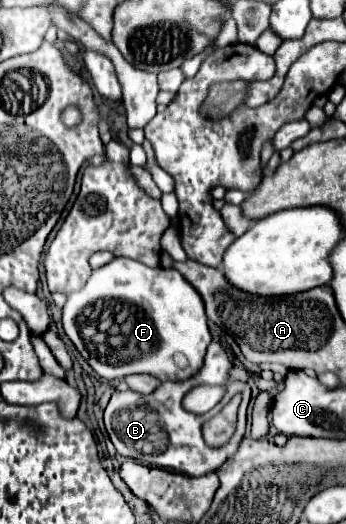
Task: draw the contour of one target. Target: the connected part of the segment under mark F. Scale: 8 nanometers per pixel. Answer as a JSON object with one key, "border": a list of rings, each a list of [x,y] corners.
{"border":[[[114,258],[106,266],[92,272],[88,282],[68,296],[62,324],[66,336],[74,342],[84,360],[106,380],[124,378],[128,374],[150,374],[158,380],[188,380],[204,362],[208,344],[212,342],[204,314],[204,302],[180,272],[162,266],[150,268],[130,258]]]}

